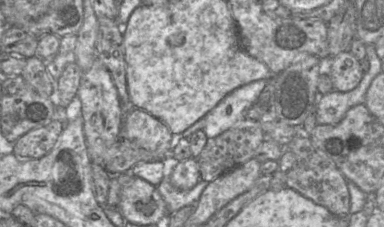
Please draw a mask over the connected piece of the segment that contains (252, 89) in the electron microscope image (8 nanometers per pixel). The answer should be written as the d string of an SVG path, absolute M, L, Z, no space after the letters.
M261 79L238 87L231 94L226 96L217 106L210 110L204 117L195 122L180 135L175 136L188 139L193 133L202 130L208 139L211 139L233 128L237 123L247 119L247 110L258 101L259 95L265 88L267 82L268 80Z

